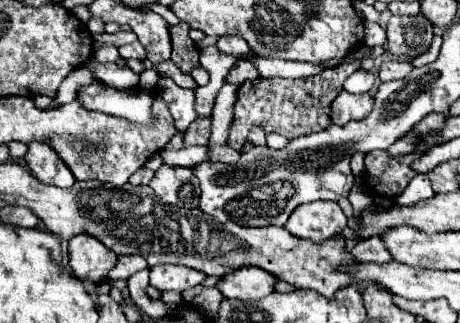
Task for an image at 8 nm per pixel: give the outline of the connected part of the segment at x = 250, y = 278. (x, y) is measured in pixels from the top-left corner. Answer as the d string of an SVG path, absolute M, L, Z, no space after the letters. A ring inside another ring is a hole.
M241 268L233 274L223 276L223 280L217 284L221 294L225 298L237 298L237 300L261 300L275 292L275 284L279 280L261 268Z

